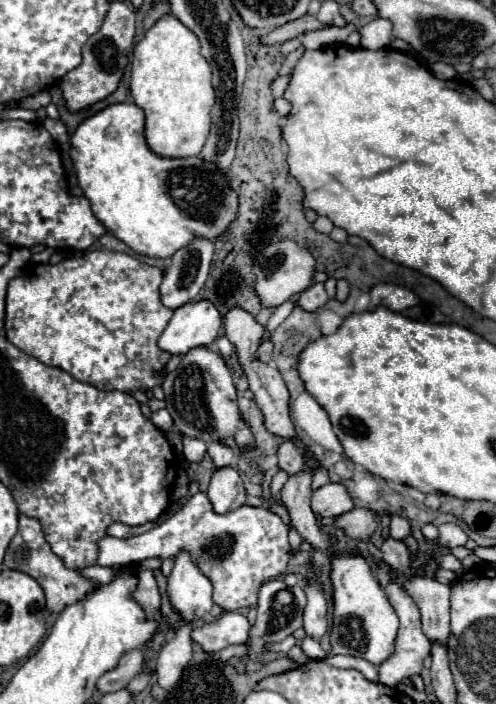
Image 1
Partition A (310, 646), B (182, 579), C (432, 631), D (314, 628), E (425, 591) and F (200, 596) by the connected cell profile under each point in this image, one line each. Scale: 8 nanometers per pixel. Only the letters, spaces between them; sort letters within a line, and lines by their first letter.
A
B F
C E
D

